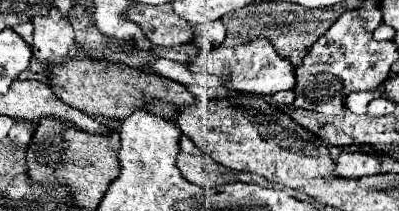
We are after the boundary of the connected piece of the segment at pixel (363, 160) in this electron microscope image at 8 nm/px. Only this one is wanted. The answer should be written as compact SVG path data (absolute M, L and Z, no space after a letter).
M343 151L335 157L335 173L341 179L361 179L381 171L379 159L373 153Z

